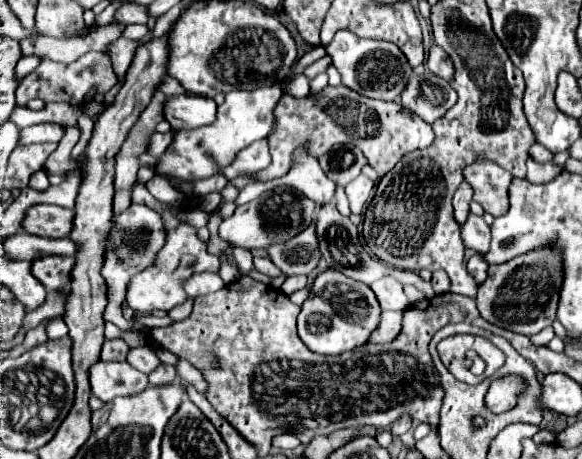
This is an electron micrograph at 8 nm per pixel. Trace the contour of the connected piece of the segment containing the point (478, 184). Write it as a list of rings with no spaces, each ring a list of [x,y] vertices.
[[[477,160],[465,168],[465,180],[475,190],[473,200],[477,200],[485,212],[497,218],[509,210],[511,172],[493,164],[493,160]]]

